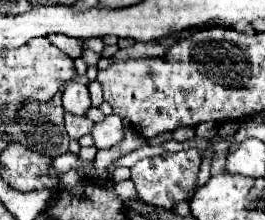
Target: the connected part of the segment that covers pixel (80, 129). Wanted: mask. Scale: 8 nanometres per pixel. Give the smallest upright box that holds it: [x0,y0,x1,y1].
[65,113,93,139]

